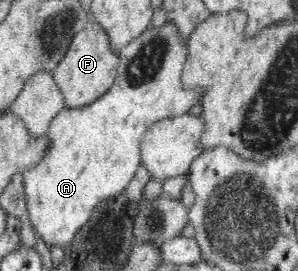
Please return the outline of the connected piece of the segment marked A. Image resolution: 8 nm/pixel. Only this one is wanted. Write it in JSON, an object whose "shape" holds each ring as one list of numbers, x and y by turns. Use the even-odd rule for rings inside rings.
{"shape":[[167,19,157,27,147,26,145,31,121,46,116,78,103,95,97,96,91,103,61,108,57,112,49,127,48,135,53,143,47,155,23,173,33,233,43,239,48,248,67,247,99,201,107,197,123,197,129,180,141,162,141,137,153,122,187,113,199,99,204,99,205,88,186,88,181,81,182,68,187,59,187,43,175,20]]}

